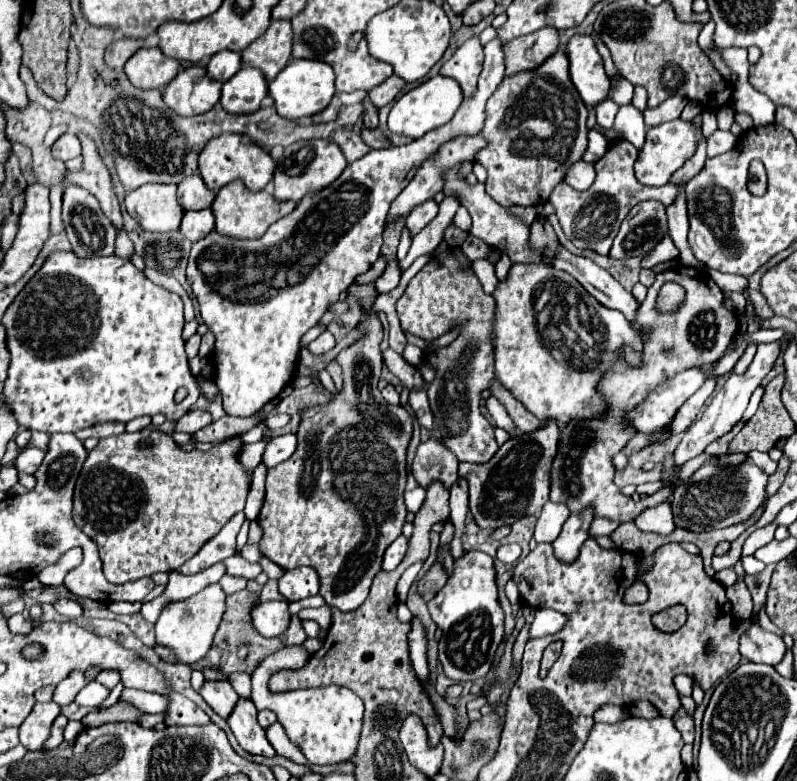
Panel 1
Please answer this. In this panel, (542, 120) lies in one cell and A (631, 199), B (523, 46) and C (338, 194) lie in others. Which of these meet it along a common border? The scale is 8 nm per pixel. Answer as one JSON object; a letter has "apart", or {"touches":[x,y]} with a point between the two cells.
{"A":{"touches":[554,188]},"B":{"touches":[535,66]},"C":{"touches":[486,103]}}

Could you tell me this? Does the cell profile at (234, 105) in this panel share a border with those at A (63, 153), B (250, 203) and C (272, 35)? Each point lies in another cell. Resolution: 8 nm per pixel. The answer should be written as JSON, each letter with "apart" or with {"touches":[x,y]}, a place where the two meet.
{"A":"apart","B":"apart","C":{"touches":[258,70]}}

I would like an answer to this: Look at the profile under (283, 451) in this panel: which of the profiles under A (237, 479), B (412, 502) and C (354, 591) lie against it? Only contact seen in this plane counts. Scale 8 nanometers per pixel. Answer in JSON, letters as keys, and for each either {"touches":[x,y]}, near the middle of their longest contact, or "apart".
{"A":"apart","B":"apart","C":{"touches":[290,455]}}

